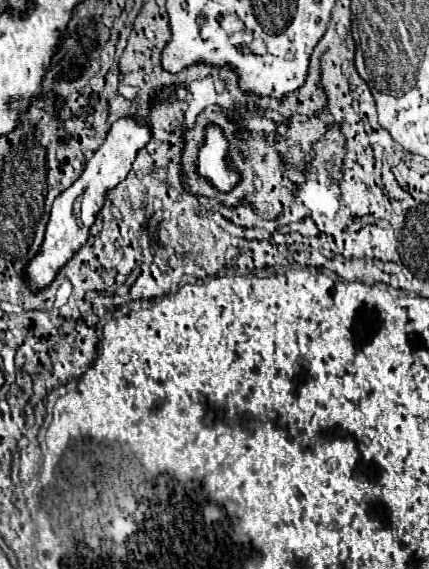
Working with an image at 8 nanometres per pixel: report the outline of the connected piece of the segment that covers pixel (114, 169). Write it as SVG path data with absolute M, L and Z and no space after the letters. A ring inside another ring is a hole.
M129 117L119 119L119 121L115 121L111 125L111 131L109 131L105 143L85 163L85 169L83 169L81 177L67 191L63 191L53 203L43 247L41 247L39 255L25 269L27 283L29 283L29 287L33 291L47 287L55 279L57 271L89 239L89 229L93 227L93 221L95 221L97 213L105 205L105 193L109 193L115 185L119 185L127 177L127 173L129 173L129 169L131 169L131 165L135 161L137 151L141 147L145 147L149 143L149 139L151 139L149 127L143 127L143 125L139 125L137 121L133 121Z

